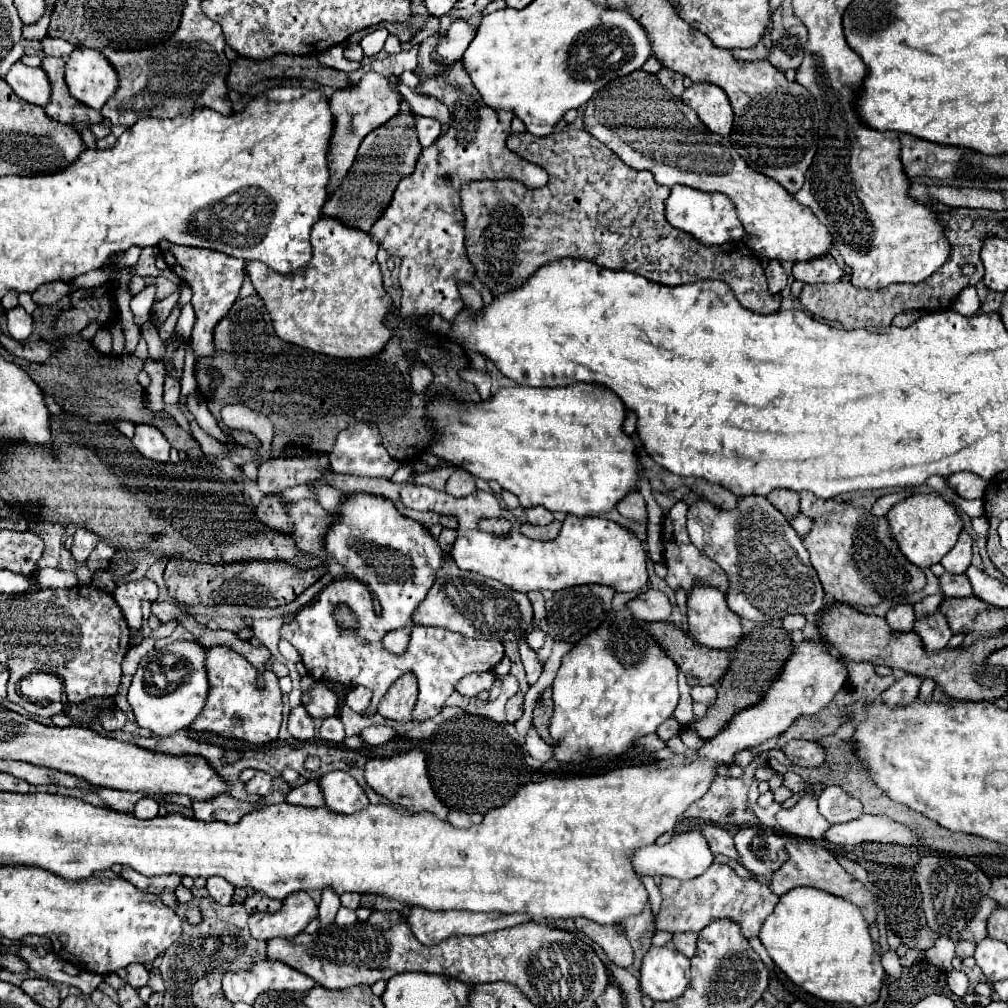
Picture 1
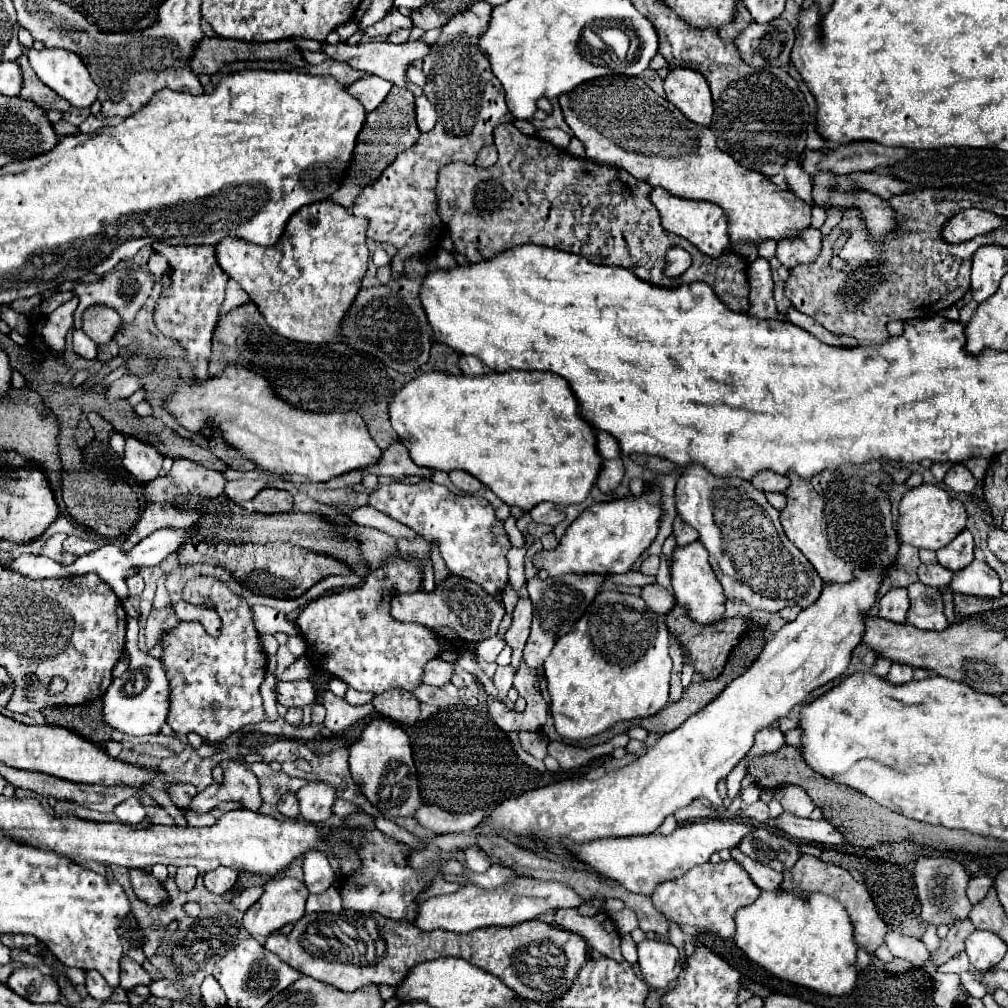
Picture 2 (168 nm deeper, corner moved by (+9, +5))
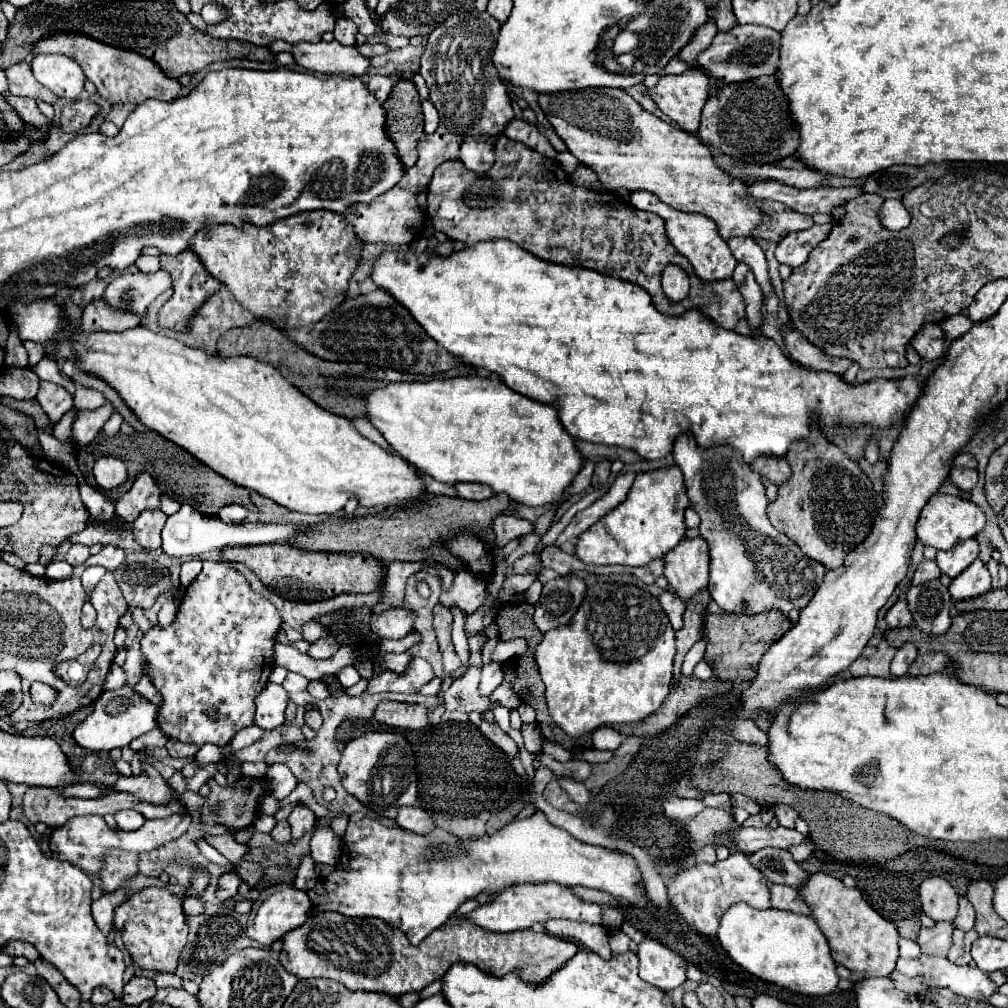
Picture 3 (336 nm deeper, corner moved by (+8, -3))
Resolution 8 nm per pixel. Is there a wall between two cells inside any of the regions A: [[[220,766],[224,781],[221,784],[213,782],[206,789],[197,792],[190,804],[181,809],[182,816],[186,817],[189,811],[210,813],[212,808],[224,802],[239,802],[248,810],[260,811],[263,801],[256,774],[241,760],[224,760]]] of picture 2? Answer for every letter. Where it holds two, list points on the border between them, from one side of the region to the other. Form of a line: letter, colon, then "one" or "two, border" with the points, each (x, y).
A: one

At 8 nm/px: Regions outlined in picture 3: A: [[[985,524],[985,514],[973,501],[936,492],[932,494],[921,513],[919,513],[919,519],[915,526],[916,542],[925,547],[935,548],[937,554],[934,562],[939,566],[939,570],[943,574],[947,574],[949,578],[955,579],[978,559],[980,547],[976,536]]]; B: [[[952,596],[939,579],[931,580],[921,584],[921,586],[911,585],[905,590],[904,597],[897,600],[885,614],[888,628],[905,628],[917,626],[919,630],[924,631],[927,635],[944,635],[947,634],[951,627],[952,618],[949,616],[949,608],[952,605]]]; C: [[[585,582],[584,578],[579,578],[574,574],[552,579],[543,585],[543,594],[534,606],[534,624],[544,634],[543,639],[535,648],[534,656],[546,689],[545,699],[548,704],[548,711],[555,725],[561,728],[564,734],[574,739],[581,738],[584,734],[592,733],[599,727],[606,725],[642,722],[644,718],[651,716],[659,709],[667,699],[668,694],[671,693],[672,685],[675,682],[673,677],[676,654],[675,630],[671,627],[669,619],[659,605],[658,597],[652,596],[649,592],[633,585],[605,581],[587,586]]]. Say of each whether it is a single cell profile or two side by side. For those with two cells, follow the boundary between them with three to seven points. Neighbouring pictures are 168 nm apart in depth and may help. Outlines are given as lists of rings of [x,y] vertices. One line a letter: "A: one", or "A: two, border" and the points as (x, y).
A: two, border (975, 538), (970, 537), (949, 549), (937, 551)
B: two, border (904, 596), (908, 610), (913, 623)
C: two, border (588, 586), (582, 601), (568, 622), (565, 625), (550, 629), (544, 635)

